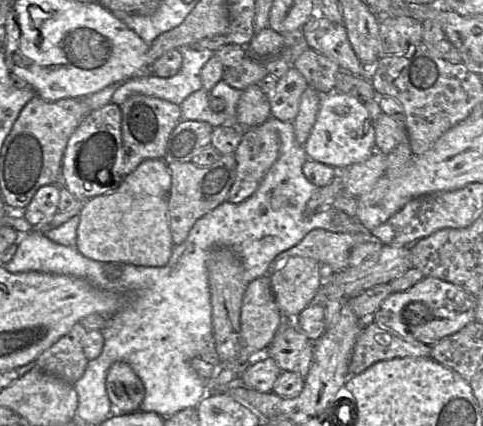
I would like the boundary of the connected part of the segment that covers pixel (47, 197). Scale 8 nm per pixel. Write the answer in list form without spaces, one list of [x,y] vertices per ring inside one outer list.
[[[59,185],[40,187],[23,212],[23,217],[34,228],[50,219],[58,212]]]

